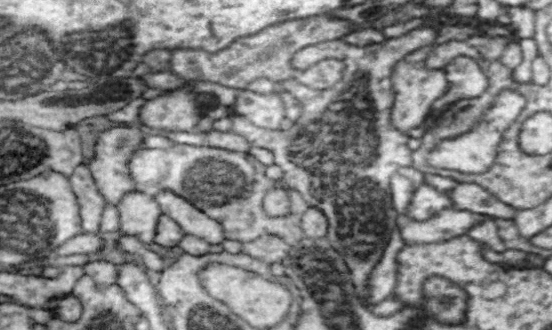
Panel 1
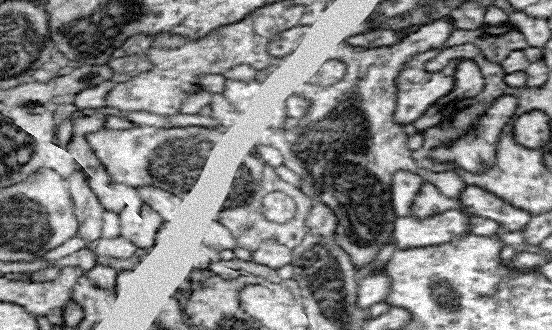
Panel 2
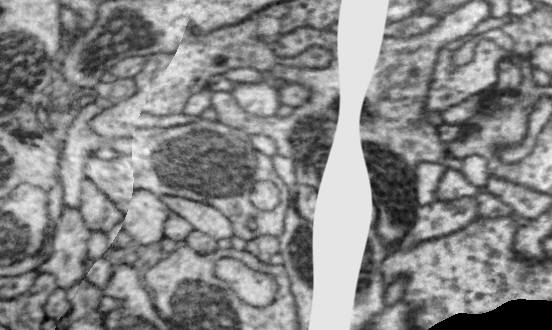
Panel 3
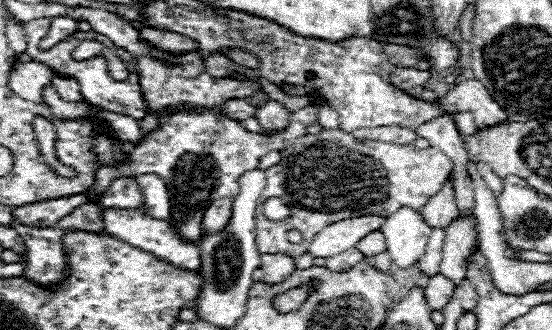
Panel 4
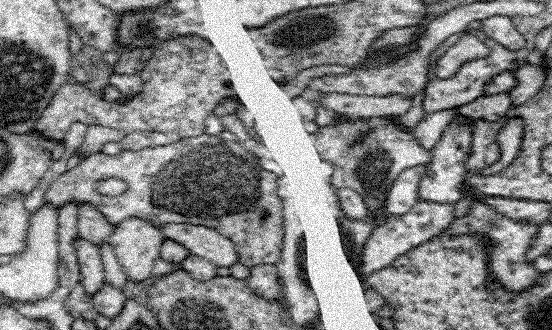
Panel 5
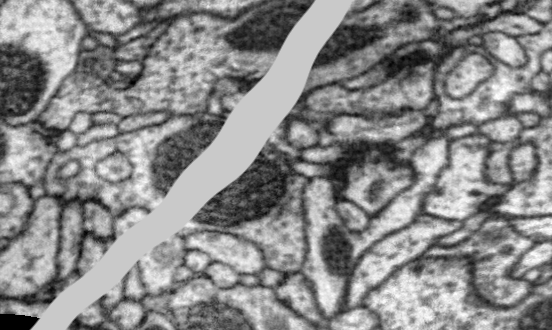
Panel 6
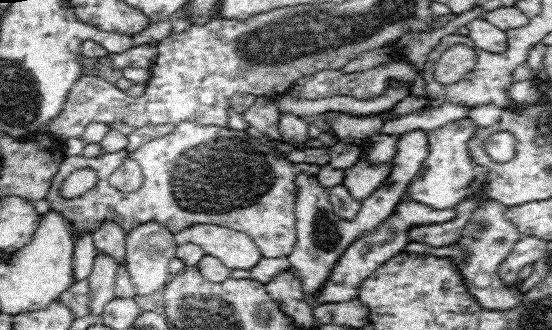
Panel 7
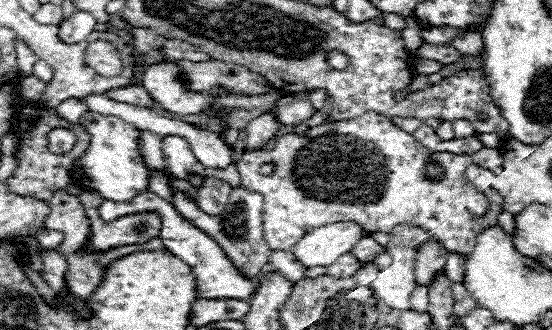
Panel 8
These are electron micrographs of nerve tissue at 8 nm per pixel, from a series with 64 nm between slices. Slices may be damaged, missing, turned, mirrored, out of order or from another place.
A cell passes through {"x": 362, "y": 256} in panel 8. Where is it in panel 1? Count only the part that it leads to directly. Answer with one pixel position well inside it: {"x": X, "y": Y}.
{"x": 169, "y": 234}

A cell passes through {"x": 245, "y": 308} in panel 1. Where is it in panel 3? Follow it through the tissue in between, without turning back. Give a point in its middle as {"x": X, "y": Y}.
{"x": 257, "y": 290}

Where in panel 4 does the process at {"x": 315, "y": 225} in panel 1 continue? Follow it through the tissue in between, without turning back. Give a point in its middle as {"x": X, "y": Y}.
{"x": 218, "y": 213}

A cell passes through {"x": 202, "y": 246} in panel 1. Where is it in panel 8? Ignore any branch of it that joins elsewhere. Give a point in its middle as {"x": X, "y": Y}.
{"x": 343, "y": 268}

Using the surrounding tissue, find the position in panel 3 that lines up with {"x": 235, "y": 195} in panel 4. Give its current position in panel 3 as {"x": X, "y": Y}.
{"x": 301, "y": 181}

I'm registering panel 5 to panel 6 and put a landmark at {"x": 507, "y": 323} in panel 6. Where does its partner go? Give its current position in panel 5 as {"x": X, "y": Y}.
{"x": 518, "y": 314}

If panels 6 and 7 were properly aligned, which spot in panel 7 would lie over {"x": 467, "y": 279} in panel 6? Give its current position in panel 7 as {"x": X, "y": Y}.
{"x": 462, "y": 275}

